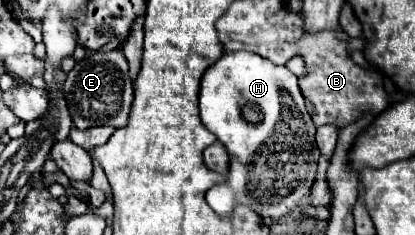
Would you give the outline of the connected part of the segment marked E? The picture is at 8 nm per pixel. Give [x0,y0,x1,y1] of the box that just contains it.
[64,49,132,129]

